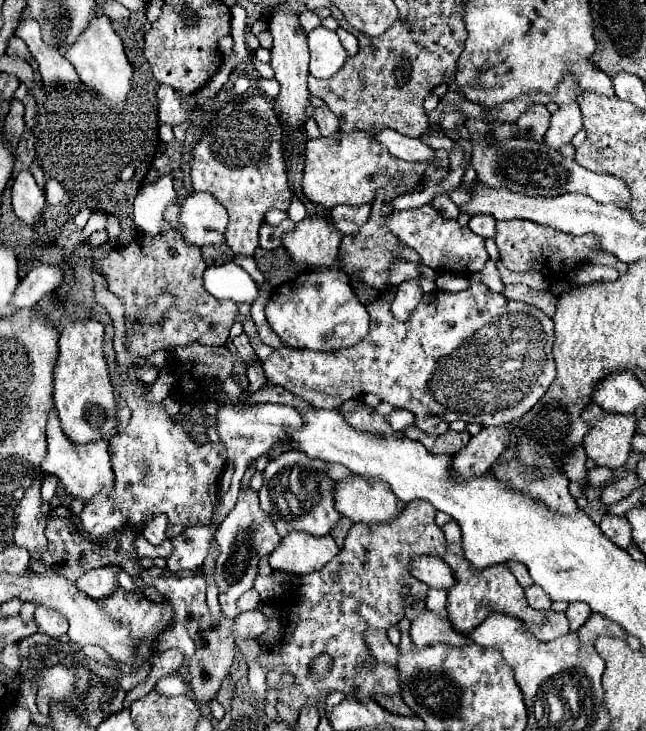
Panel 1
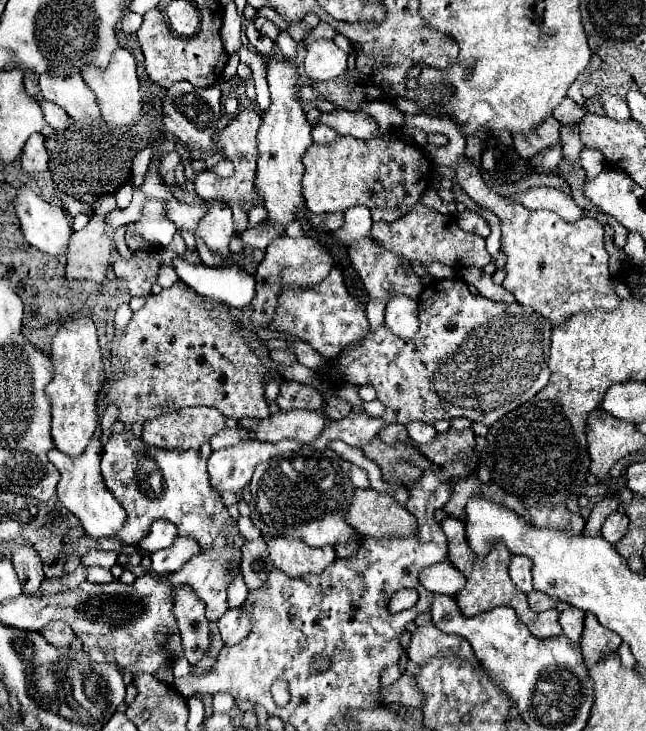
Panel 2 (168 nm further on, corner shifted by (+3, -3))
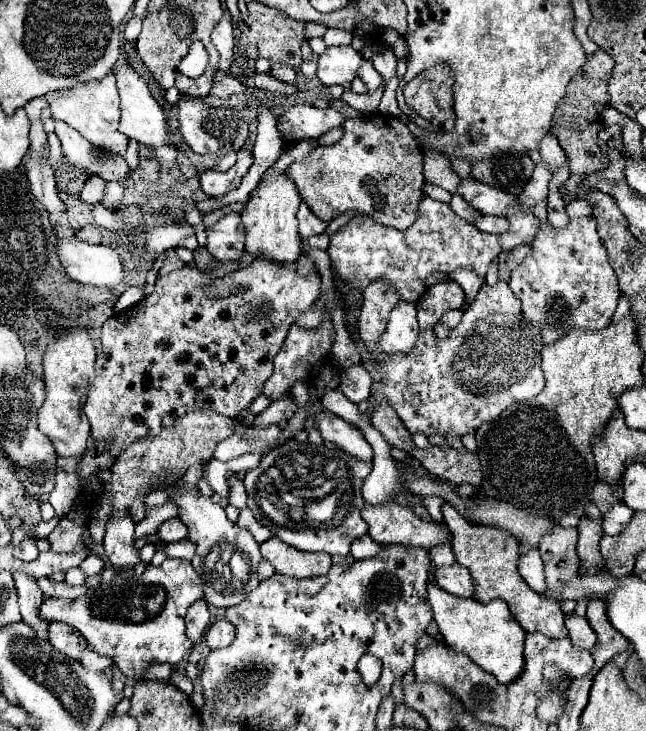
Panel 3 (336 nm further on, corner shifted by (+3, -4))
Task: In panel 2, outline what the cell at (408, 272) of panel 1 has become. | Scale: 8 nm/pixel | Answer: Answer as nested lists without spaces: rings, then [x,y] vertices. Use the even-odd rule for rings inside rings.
[[[431,263],[427,269],[429,269],[429,275],[435,279],[453,279],[455,277],[455,271],[441,263]]]

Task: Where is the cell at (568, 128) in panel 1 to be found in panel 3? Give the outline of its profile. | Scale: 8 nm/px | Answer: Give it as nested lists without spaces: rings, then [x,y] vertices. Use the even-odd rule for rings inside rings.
[[[537,164],[533,170],[533,176],[529,180],[529,184],[523,188],[519,202],[523,206],[523,210],[529,210],[533,204],[537,204],[537,200],[545,200],[547,198],[547,186],[551,182],[551,168],[547,164]]]

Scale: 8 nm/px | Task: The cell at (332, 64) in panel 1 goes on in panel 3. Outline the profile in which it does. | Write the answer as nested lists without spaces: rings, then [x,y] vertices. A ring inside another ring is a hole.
[[[329,46],[319,56],[317,78],[323,82],[323,86],[345,84],[357,76],[359,64],[361,54],[351,46]]]

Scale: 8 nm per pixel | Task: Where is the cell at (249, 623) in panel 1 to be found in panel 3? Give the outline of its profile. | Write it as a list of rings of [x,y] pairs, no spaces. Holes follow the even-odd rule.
[[[225,618],[215,620],[215,622],[209,626],[209,630],[205,632],[205,644],[207,644],[211,650],[229,646],[229,644],[233,642],[233,638],[235,638],[235,628],[233,628],[233,624],[231,624],[229,620],[225,620]]]

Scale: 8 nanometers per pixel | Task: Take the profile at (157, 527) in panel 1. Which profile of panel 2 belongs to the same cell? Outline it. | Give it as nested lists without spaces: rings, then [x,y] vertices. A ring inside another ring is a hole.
[[[157,519],[149,527],[149,533],[145,535],[145,539],[141,539],[139,547],[147,553],[153,553],[159,549],[167,549],[175,537],[177,537],[177,527],[173,523],[169,523],[167,519]]]

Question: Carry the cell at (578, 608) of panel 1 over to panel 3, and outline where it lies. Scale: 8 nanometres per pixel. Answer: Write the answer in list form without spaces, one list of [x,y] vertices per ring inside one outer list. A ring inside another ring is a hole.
[[[569,614],[567,620],[565,620],[565,628],[569,632],[569,640],[571,640],[573,646],[579,646],[579,648],[585,648],[585,650],[591,650],[595,646],[597,636],[583,616]]]

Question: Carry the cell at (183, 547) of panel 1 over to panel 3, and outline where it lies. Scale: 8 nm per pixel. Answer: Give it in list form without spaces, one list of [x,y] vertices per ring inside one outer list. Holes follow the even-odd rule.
[[[181,540],[181,542],[173,542],[173,544],[165,544],[163,548],[159,548],[151,560],[153,566],[159,566],[165,558],[185,558],[191,560],[195,556],[195,544],[191,544],[189,540]]]

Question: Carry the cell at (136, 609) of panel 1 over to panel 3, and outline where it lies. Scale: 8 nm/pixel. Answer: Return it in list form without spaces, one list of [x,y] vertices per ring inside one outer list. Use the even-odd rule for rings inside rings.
[[[169,558],[161,566],[149,564],[141,576],[135,576],[121,586],[99,584],[75,600],[45,598],[41,604],[41,620],[63,622],[77,628],[89,650],[113,658],[127,678],[143,680],[151,662],[179,666],[187,658],[189,652],[185,646],[191,648],[191,644],[185,638],[183,618],[187,608],[197,600],[205,600],[201,576],[193,570],[189,560]]]

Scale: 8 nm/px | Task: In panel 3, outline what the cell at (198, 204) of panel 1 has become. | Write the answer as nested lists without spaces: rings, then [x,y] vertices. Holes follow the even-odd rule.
[[[237,212],[223,214],[207,228],[207,250],[217,260],[239,260],[245,250],[245,230]]]

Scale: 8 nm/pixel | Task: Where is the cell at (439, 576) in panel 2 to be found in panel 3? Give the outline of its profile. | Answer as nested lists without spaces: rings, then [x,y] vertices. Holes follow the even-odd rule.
[[[451,564],[451,566],[435,566],[433,570],[433,582],[455,596],[465,596],[469,598],[473,594],[473,582],[471,582],[471,574],[467,568],[459,566],[459,564]]]

